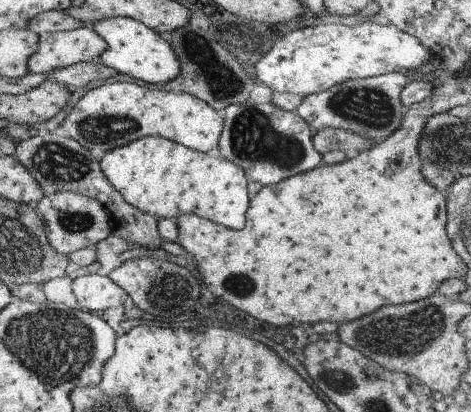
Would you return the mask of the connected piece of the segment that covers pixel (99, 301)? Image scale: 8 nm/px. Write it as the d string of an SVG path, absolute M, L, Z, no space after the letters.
M87 275L72 281L72 290L79 307L90 312L104 312L109 308L123 306L127 293L109 279L109 276Z

